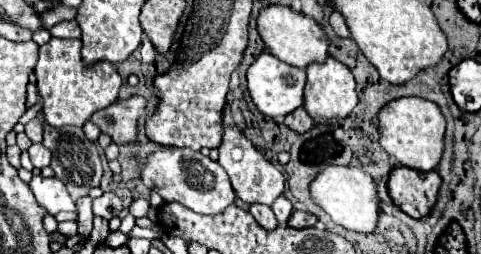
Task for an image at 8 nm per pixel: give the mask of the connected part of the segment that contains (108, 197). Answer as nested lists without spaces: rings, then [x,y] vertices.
[[[104,192],[100,198],[94,200],[94,214],[102,216],[106,220],[110,220],[114,216],[120,216],[122,208],[124,208],[124,204],[114,192]]]

